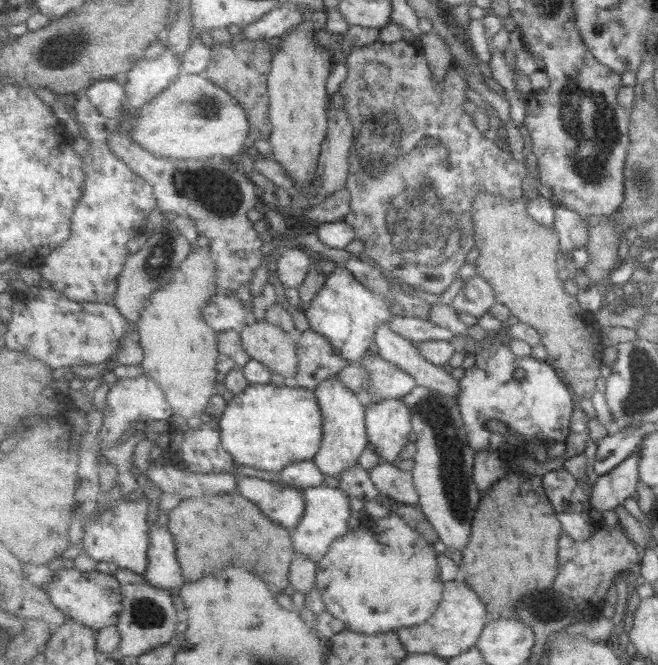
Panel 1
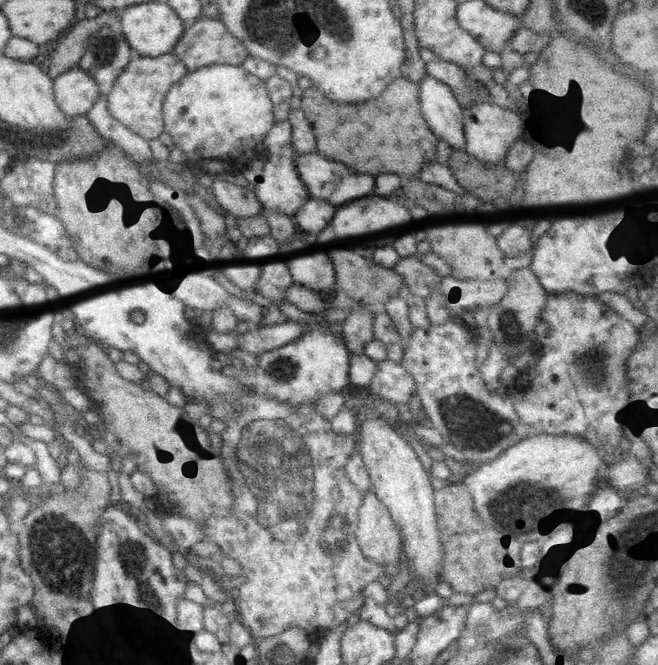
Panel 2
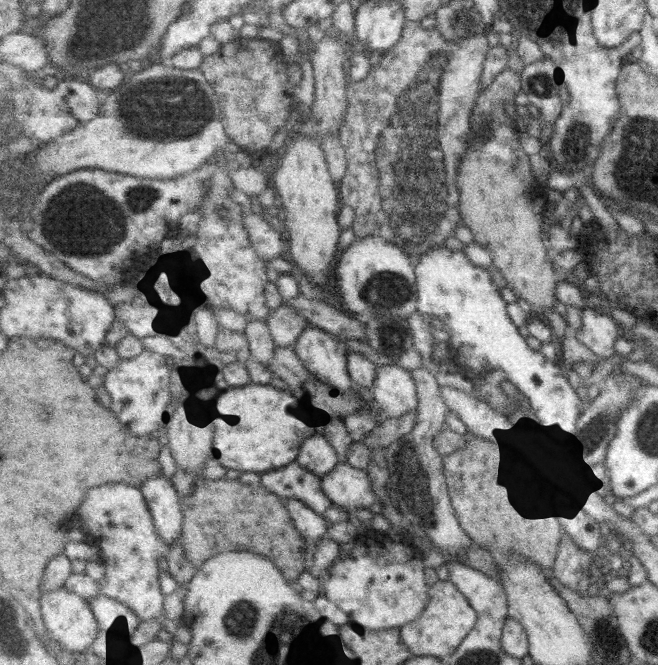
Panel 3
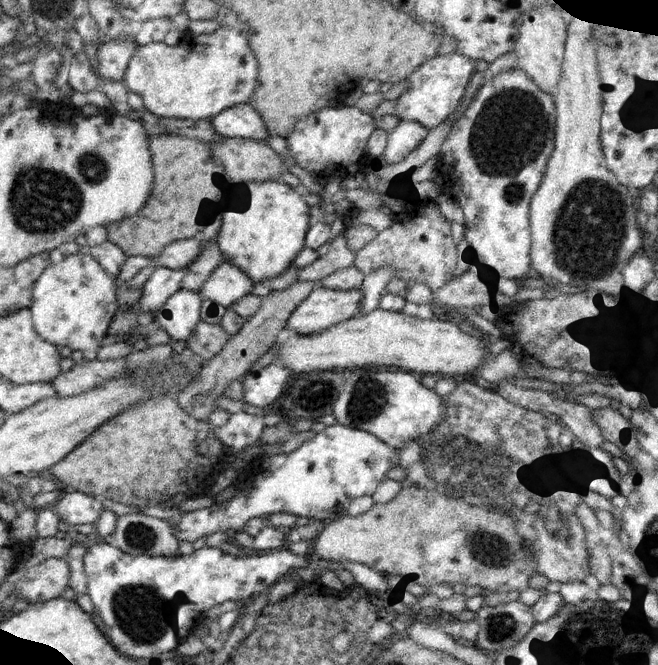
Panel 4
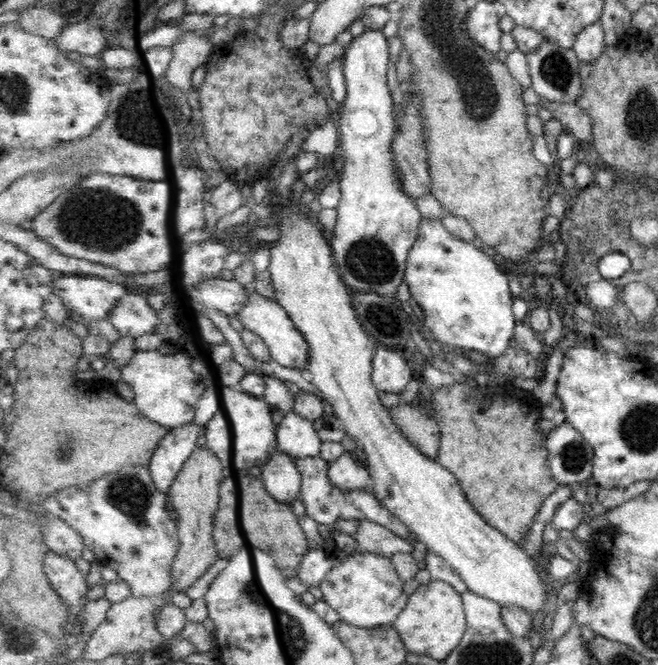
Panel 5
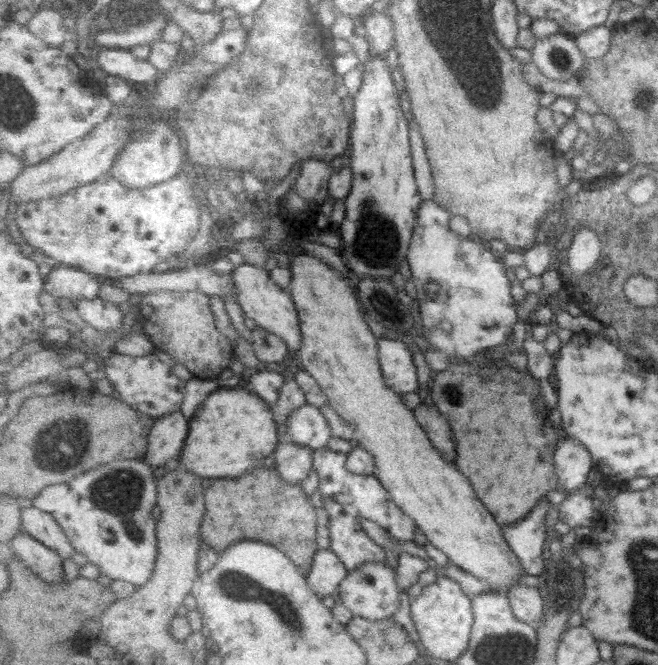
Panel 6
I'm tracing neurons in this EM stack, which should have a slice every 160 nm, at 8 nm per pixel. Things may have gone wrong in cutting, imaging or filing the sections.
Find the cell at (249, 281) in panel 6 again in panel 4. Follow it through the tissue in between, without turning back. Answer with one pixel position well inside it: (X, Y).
(324, 309)

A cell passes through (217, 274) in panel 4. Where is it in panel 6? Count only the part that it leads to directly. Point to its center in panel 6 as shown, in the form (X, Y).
(308, 427)

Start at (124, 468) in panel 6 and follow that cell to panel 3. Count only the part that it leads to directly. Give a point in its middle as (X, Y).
(118, 521)

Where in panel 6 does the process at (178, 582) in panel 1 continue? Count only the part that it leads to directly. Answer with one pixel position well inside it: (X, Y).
(169, 437)

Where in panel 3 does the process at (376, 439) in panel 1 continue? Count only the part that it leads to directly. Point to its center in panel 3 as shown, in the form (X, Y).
(398, 396)

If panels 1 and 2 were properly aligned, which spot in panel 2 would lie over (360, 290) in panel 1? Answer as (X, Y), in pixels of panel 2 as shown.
(308, 370)

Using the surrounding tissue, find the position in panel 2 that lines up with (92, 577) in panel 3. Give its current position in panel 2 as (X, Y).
(498, 50)

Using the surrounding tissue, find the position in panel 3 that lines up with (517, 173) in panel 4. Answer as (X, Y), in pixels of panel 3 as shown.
(120, 202)

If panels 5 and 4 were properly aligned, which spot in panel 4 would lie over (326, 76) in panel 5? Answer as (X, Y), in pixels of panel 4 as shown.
(573, 418)

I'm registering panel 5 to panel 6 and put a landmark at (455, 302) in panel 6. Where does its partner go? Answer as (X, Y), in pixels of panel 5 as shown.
(449, 303)

